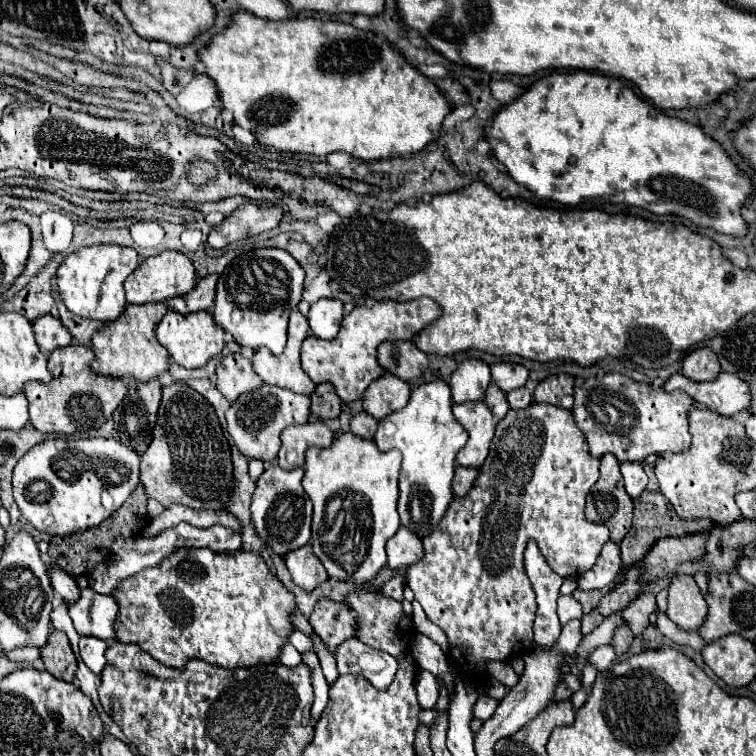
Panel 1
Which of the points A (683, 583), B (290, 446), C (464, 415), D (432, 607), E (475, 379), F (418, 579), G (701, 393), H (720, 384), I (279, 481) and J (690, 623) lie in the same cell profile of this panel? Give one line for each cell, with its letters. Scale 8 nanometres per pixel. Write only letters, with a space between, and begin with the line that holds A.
A J
B
C
D F
E
G H
I

